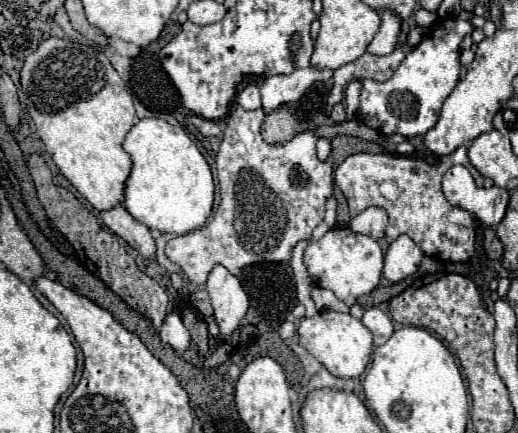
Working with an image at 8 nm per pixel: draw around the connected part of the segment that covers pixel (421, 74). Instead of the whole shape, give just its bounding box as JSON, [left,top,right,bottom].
[359,20,473,138]

